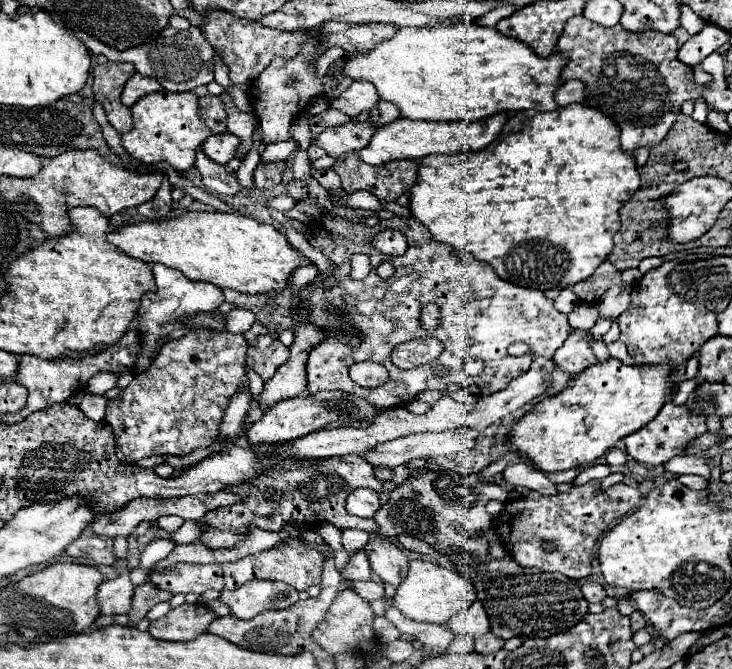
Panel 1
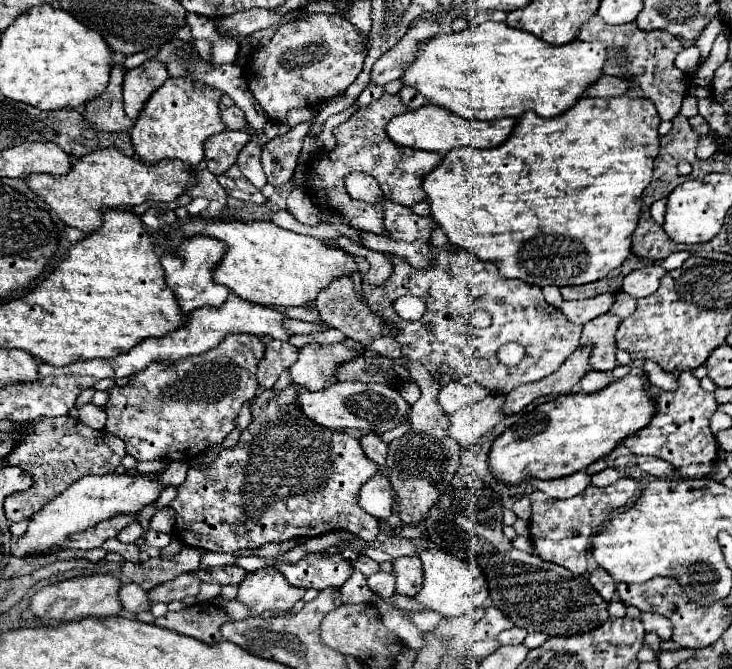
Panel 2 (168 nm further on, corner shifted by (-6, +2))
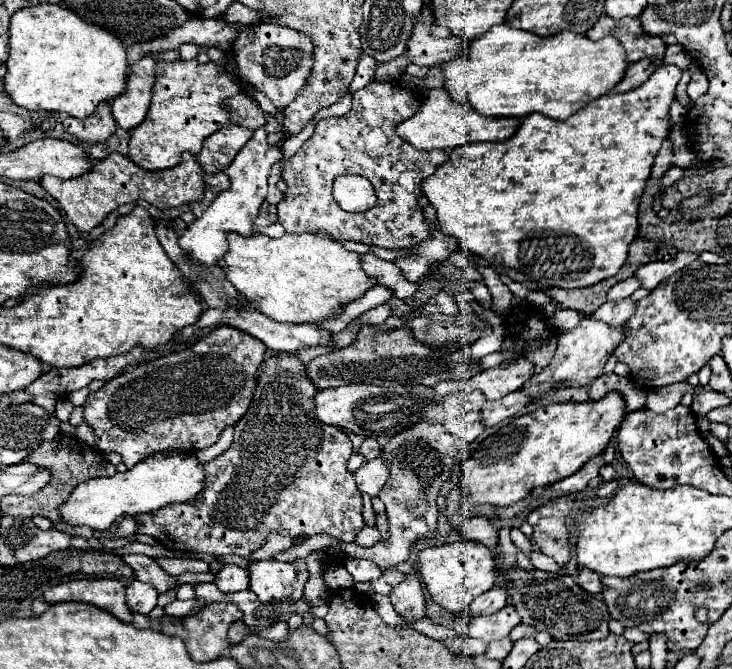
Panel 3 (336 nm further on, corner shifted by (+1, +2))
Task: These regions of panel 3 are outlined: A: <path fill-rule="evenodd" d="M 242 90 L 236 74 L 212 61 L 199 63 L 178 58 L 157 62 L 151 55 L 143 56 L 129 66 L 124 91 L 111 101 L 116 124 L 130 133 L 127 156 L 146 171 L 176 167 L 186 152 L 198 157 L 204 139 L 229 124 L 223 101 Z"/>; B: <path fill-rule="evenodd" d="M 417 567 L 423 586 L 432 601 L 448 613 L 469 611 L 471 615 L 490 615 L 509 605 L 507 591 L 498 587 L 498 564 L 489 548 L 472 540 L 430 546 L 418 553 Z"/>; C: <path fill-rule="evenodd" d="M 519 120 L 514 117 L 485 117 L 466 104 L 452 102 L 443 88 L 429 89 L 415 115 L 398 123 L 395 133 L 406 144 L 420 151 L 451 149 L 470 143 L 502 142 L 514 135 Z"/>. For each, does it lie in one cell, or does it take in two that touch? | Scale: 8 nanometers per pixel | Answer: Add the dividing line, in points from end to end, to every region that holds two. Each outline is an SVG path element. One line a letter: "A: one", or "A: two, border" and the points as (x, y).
A: two, border (158, 62), (145, 116), (129, 132)
B: two, border (496, 586), (482, 592), (471, 603), (469, 610)
C: one

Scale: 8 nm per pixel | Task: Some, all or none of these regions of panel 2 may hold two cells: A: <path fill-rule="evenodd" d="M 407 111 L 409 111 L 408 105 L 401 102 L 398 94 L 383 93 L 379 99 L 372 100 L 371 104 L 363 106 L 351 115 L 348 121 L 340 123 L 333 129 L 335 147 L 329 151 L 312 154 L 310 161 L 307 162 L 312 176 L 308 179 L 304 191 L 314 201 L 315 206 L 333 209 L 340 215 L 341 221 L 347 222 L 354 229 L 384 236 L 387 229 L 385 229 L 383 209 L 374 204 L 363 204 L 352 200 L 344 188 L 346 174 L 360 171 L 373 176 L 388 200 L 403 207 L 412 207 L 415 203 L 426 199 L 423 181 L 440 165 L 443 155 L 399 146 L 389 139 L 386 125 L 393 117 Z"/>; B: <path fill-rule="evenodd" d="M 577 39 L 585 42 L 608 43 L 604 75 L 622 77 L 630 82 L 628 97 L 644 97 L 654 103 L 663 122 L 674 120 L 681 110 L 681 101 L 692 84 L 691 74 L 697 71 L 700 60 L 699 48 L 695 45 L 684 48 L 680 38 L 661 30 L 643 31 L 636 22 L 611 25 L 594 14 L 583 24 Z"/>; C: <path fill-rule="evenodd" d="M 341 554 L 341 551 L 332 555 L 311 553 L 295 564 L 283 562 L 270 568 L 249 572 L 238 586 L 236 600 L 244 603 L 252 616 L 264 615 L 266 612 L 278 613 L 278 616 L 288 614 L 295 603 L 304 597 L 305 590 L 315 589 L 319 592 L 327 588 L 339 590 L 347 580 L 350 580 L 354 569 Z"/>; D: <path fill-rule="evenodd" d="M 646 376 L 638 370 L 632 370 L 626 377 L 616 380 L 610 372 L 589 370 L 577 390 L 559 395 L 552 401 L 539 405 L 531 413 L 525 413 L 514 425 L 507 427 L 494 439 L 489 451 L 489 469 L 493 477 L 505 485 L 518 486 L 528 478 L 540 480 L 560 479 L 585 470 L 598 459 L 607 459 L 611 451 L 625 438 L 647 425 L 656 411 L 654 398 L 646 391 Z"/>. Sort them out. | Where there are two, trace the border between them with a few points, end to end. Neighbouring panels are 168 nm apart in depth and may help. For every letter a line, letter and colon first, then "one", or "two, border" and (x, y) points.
A: one
B: two, border (683, 47), (675, 56), (673, 64), (680, 70), (689, 73)
C: two, border (273, 567), (276, 567), (294, 586), (301, 587), (304, 590)
D: two, border (615, 379), (605, 387), (592, 393), (576, 390)

